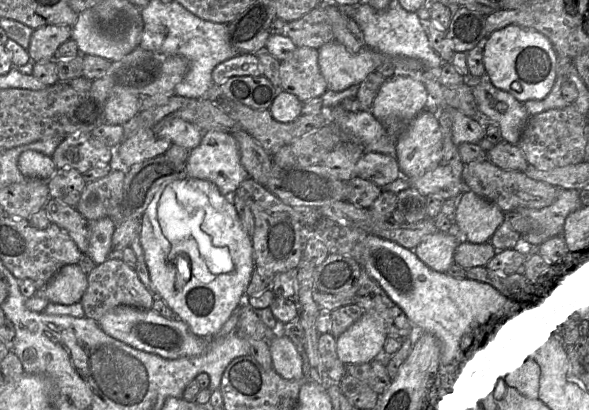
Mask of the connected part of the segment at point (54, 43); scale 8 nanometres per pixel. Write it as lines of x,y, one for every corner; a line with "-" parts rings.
46,25
34,30
31,35
28,53
31,61
54,60
58,47
71,39
72,27
64,25

